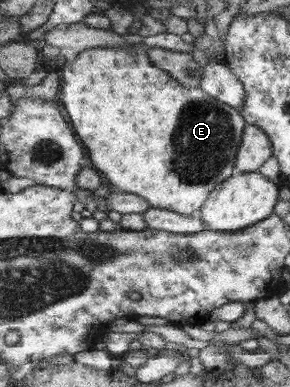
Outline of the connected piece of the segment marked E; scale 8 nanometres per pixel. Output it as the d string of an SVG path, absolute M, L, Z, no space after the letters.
M90 48L76 55L74 61L67 62L61 70L60 104L67 118L71 116L71 122L77 130L77 136L85 142L89 158L93 168L101 174L105 174L110 185L135 193L149 201L152 207L173 210L183 215L200 214L203 205L207 202L211 192L231 175L236 174L235 163L242 140L245 127L248 123L243 119L242 112L223 101L206 93L201 87L189 88L181 83L171 73L151 61L146 51L133 51L114 48Z

